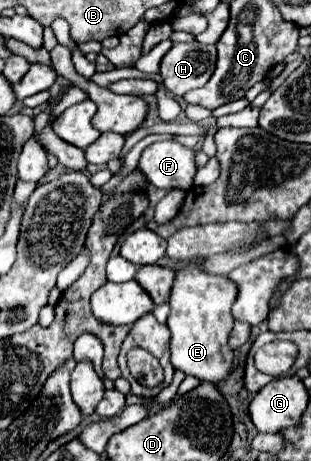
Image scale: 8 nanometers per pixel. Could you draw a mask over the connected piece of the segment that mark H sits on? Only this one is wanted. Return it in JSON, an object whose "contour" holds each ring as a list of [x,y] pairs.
{"contour":[[[199,42],[175,44],[161,60],[163,84],[171,94],[183,96],[189,90],[207,84],[215,70],[215,62],[215,46],[203,46]]]}

